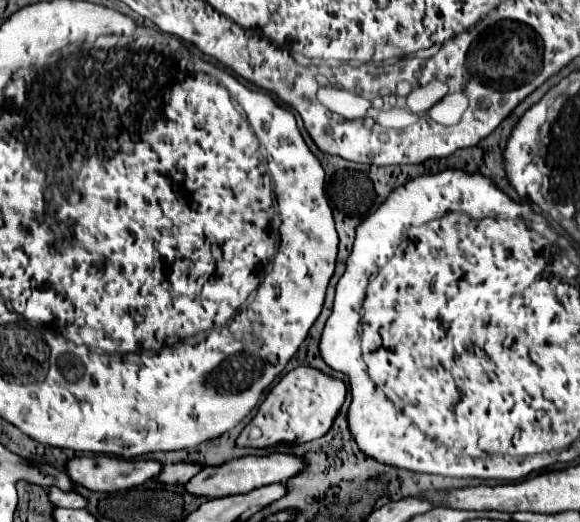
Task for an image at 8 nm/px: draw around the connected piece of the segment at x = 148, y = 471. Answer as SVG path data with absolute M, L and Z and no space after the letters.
M102 454L100 456L80 456L80 458L72 458L66 462L68 478L74 484L84 486L94 492L118 492L118 490L134 488L154 478L160 470L162 470L162 464L154 460L122 460L114 456L102 456Z

